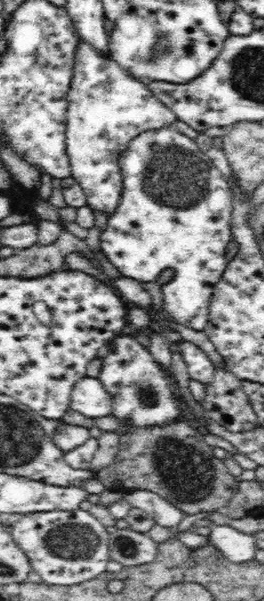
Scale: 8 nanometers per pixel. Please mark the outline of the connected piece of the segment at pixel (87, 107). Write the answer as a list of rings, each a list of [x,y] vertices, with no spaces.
[[[83,41],[75,50],[75,67],[73,67],[73,79],[68,91],[68,111],[66,127],[66,149],[69,163],[71,164],[71,176],[83,190],[86,205],[92,210],[107,213],[108,216],[117,209],[123,192],[123,176],[119,167],[119,157],[127,147],[129,141],[143,132],[172,128],[176,121],[173,111],[163,106],[157,97],[150,92],[148,85],[137,81],[121,69],[113,59],[99,54],[93,50],[89,43]]]

